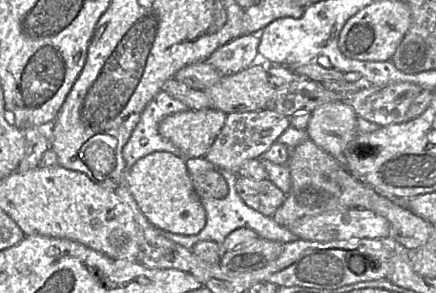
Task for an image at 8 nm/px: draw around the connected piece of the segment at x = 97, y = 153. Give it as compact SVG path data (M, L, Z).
M96 135L82 146L80 159L96 178L108 175L116 165L115 150L109 146L113 137Z

